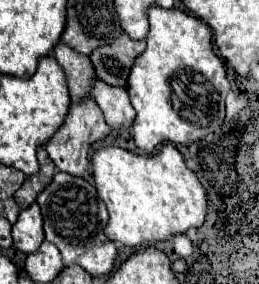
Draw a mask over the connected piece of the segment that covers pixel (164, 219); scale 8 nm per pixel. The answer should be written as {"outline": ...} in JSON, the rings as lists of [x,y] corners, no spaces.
{"outline":[[[165,145],[159,153],[149,157],[135,155],[119,147],[103,147],[93,155],[91,163],[93,163],[97,193],[101,201],[105,201],[109,211],[109,225],[105,227],[105,235],[111,241],[119,241],[135,249],[145,249],[155,241],[171,241],[175,235],[183,235],[191,227],[199,229],[205,223],[205,215],[207,215],[205,189],[201,187],[197,175],[185,165],[183,155],[173,145]]]}

